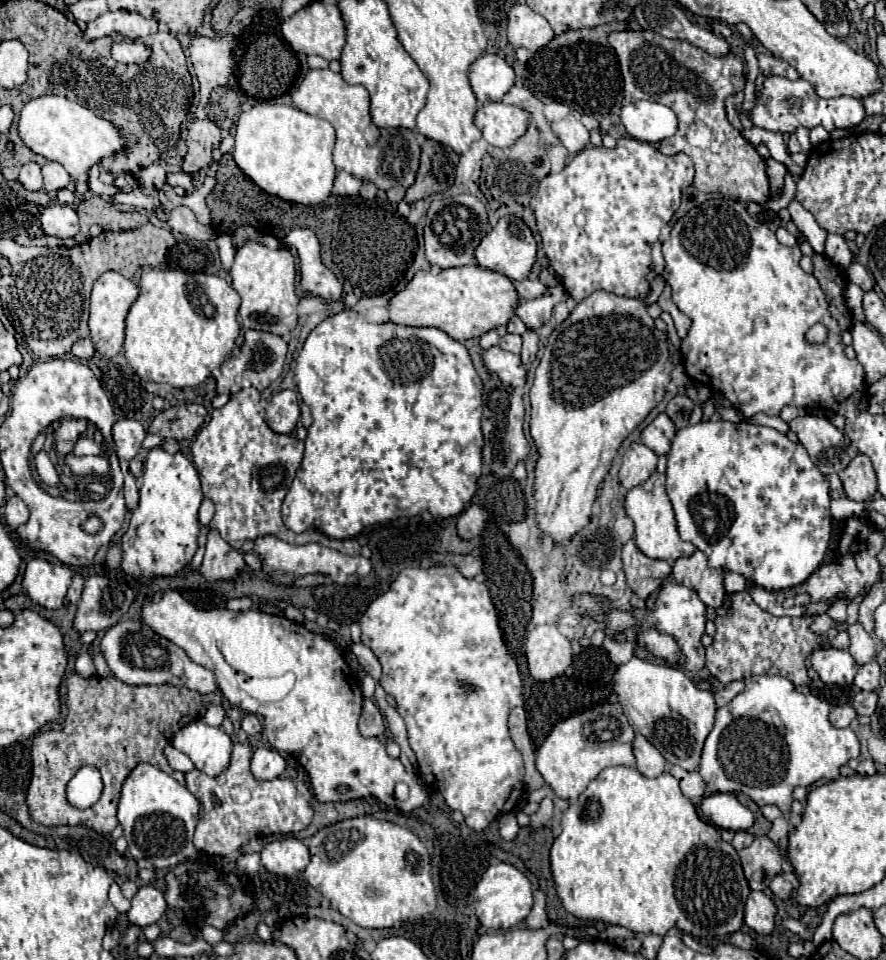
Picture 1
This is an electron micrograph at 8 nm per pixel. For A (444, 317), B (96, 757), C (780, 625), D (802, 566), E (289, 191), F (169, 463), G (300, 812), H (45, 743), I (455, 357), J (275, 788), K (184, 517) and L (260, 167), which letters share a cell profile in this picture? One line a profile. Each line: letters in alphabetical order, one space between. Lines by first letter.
A
B H
C
D
E L
F K
G J
I

